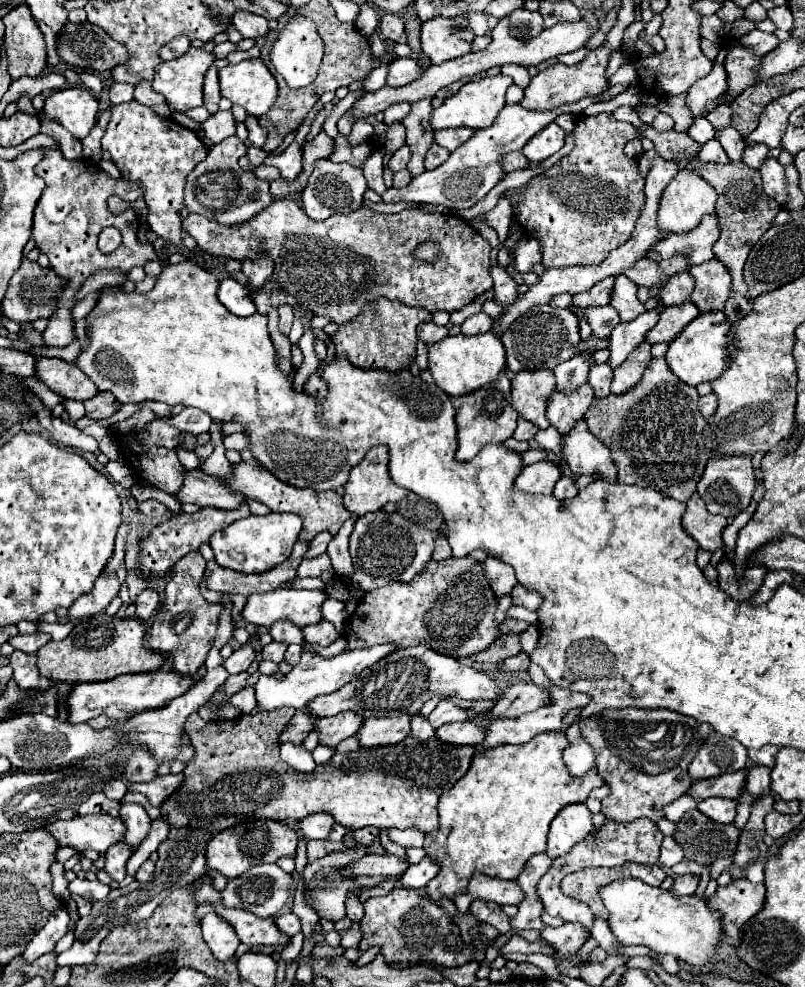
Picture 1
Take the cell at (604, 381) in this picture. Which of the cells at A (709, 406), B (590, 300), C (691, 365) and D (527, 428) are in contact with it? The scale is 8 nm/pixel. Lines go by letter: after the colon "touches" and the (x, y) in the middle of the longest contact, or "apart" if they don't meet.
A: apart
B: apart
C: apart
D: apart

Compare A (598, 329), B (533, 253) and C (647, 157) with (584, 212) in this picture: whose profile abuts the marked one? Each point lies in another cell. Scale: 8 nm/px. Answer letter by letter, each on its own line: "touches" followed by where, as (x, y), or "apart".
A: apart
B: touches (539, 245)
C: touches (639, 170)

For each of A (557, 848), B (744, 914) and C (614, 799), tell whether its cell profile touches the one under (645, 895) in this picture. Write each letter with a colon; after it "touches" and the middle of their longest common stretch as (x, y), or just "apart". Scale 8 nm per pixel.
A: apart
B: touches (721, 917)
C: apart

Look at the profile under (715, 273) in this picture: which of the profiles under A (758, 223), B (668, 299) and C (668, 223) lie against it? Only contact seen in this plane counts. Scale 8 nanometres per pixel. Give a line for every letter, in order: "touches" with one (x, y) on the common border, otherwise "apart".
A: touches (730, 277)
B: touches (693, 284)
C: apart

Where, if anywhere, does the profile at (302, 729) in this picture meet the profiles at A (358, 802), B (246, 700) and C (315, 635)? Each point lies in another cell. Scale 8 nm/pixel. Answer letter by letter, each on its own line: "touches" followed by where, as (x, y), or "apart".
A: touches (284, 727)
B: apart
C: apart

